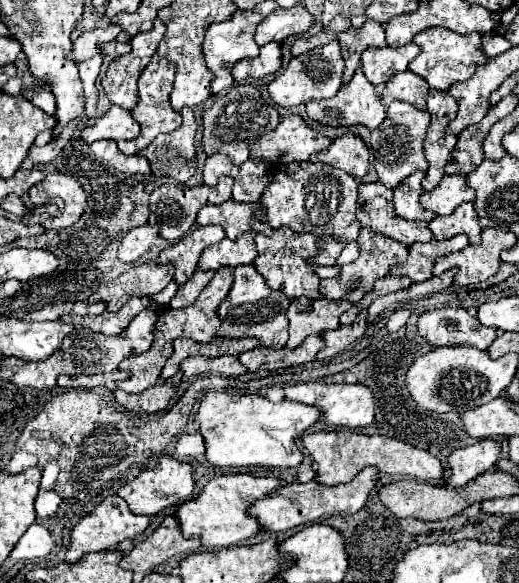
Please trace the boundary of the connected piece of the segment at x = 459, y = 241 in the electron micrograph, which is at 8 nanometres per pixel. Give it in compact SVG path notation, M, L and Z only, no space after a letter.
M458 234L450 240L444 240L444 242L438 242L438 240L430 240L428 244L416 242L410 246L408 260L404 264L390 268L390 274L392 276L408 276L412 282L428 280L432 276L436 258L448 256L452 252L460 252L464 246L468 246L468 238L462 234Z

